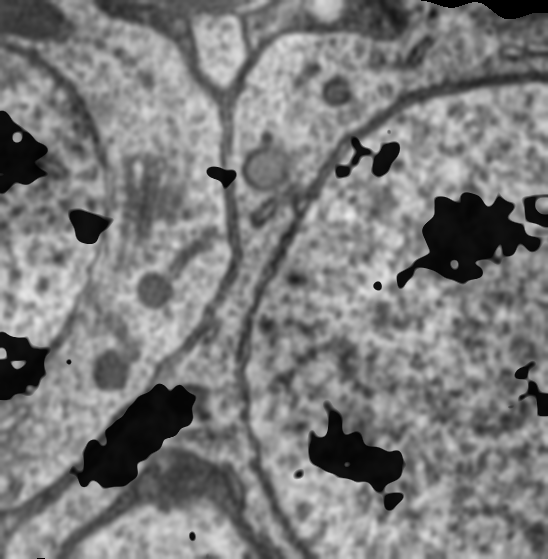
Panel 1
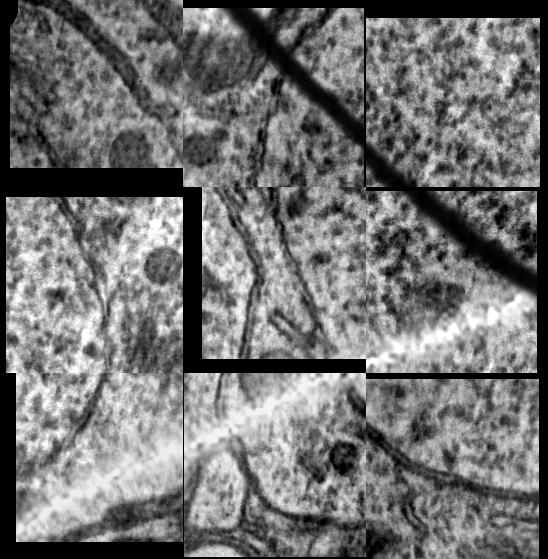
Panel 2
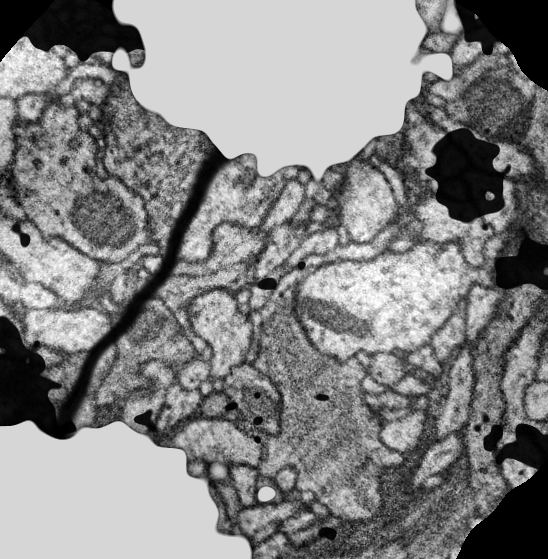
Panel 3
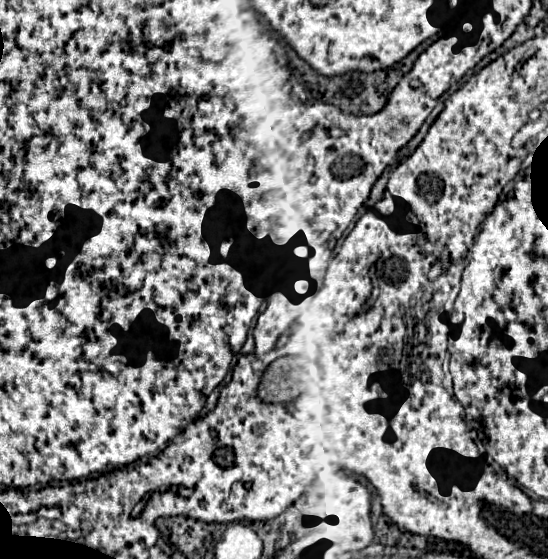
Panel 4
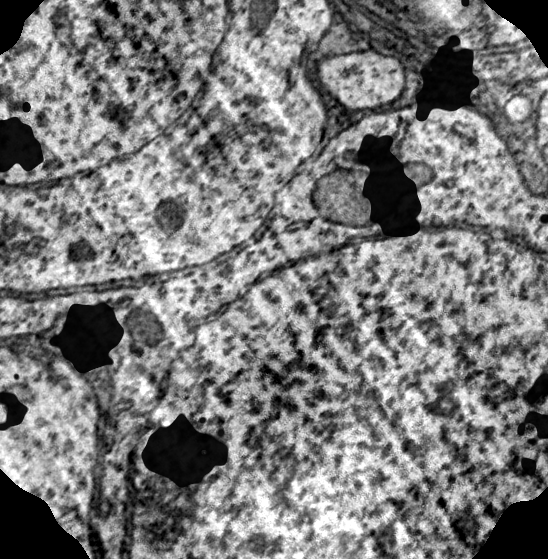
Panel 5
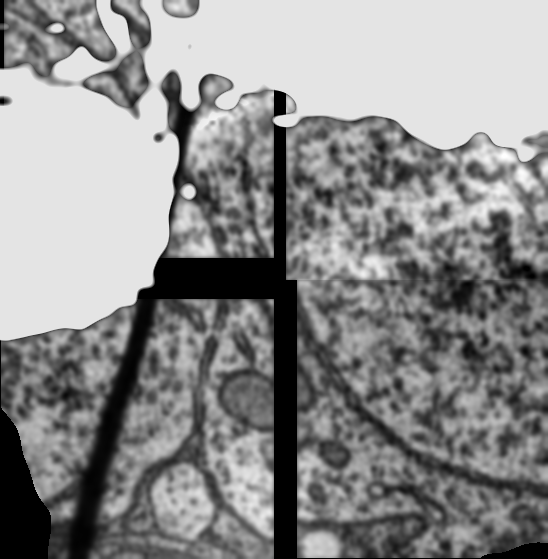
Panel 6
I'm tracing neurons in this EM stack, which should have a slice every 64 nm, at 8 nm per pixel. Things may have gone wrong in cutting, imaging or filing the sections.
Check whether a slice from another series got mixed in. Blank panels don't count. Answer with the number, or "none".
3

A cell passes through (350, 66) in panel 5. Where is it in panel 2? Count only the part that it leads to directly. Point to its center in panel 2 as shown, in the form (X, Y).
(218, 502)

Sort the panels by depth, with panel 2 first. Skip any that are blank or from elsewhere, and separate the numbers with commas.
2, 1, 4, 6, 5

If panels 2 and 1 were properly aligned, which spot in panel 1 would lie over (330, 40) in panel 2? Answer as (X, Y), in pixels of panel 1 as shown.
(334, 551)

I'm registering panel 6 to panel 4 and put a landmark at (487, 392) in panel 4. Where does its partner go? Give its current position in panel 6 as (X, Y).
(99, 398)

